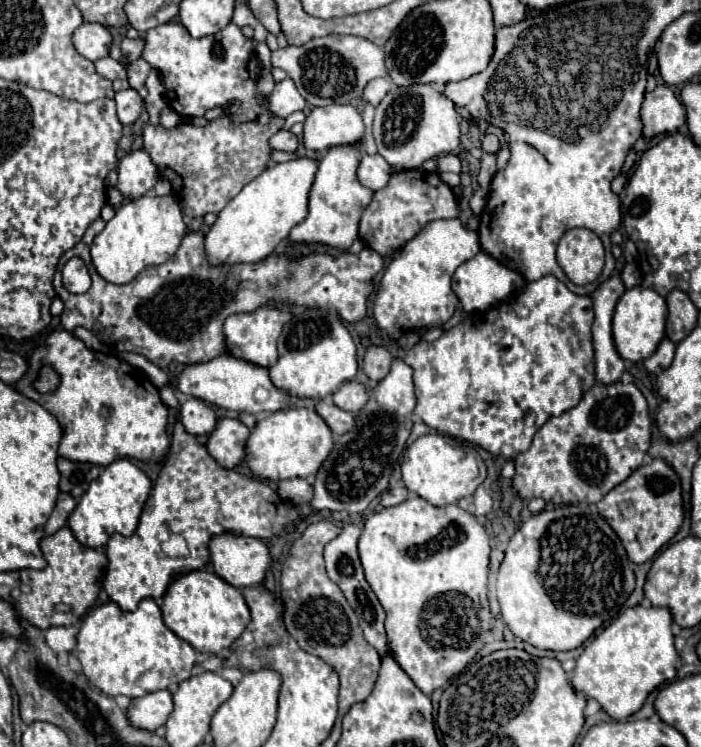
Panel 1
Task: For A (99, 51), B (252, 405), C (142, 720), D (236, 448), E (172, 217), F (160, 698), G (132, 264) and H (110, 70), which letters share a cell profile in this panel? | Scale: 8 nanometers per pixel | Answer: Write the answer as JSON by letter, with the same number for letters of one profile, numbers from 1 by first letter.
{"A":1,"B":2,"C":3,"D":4,"E":5,"F":3,"G":5,"H":6}

